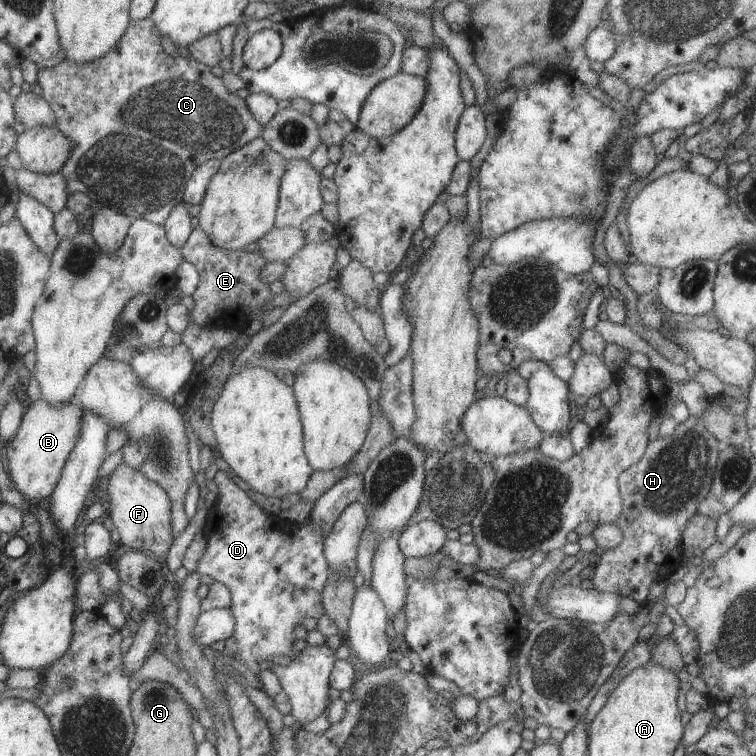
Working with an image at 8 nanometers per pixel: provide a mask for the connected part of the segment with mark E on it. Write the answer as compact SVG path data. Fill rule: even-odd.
M197 223L181 251L185 260L191 262L199 272L199 285L192 295L195 304L191 311L191 320L200 328L230 327L238 331L254 318L261 319L270 312L254 314L274 296L270 292L269 284L259 277L260 269L267 263L260 251L249 253L217 247Z

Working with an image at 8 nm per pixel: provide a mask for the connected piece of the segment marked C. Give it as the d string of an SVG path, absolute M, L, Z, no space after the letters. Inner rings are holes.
M150 17L139 21L131 19L130 24L126 27L124 34L116 43L116 46L112 47L104 56L87 63L78 64L70 59L65 59L55 67L39 69L37 72L37 82L42 87L42 97L46 99L46 102L51 106L55 114L56 128L61 130L73 142L70 156L61 168L67 182L69 194L75 192L84 193L92 201L100 202L103 207L115 208L118 212L129 216L130 219L146 219L151 223L163 225L170 211L177 204L183 202L183 192L187 185L188 176L199 164L210 159L221 161L237 148L260 137L263 126L254 118L254 115L248 108L247 102L236 96L236 93L231 93L224 86L218 71L190 56L168 55L168 53L164 52L160 39L156 25Z

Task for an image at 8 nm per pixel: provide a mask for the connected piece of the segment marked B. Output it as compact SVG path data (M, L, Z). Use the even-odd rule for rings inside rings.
M42 396L28 403L16 436L3 448L3 458L14 488L32 503L52 496L69 454L81 439L84 407L70 402L53 405Z

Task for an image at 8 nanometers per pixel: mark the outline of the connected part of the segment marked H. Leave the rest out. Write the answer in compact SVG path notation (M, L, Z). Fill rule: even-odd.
M692 414L676 425L674 432L648 443L644 456L623 470L618 479L619 491L623 502L622 512L616 526L623 532L620 546L604 550L595 574L591 579L596 590L622 594L644 604L654 582L665 582L668 576L683 561L683 530L691 516L697 513L700 501L710 495L713 474L719 457L718 439L708 430L706 423Z

